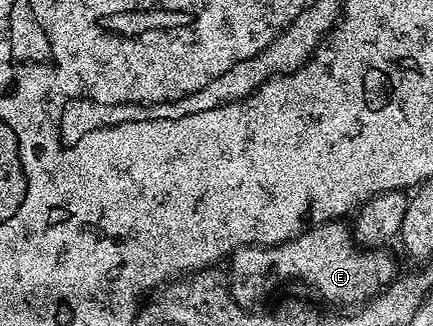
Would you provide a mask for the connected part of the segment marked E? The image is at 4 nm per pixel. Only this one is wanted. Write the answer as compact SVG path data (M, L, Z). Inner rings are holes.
M344 221L317 223L295 235L290 241L276 243L273 247L237 247L227 264L226 282L232 300L240 307L256 309L267 295L272 295L279 289L280 283L288 283L291 279L301 279L308 287L313 287L328 303L341 303L341 308L352 309L363 305L374 295L380 294L393 279L397 278L396 259L388 249L361 249Z

